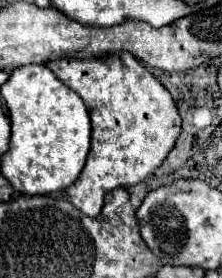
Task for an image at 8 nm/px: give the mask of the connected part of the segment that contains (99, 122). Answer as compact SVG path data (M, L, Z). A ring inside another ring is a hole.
M115 53L113 57L109 55L107 59L59 59L47 63L47 67L59 79L63 79L65 85L69 85L75 93L79 93L79 97L89 109L91 127L93 127L91 151L85 169L81 171L81 177L69 189L65 189L63 195L85 215L99 217L107 191L141 183L165 161L165 157L171 153L181 133L179 111L171 99L171 93L131 53Z

